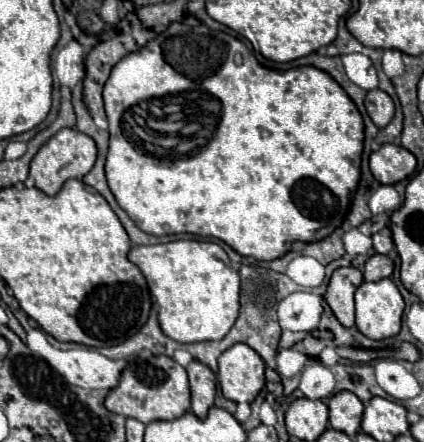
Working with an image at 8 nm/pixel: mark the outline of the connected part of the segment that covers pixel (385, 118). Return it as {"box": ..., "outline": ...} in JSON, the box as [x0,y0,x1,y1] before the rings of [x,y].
{"box":[366,89,394,129],"outline":[[[374,89],[374,91],[368,91],[368,95],[366,95],[366,111],[368,111],[370,119],[374,121],[374,125],[382,129],[394,117],[394,103],[384,91]]]}

